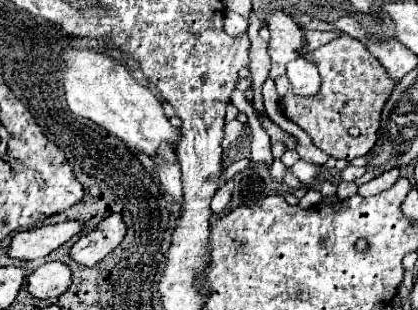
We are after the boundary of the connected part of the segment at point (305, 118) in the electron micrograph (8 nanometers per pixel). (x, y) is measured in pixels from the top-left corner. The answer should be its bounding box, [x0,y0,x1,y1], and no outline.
[279,34,397,160]

